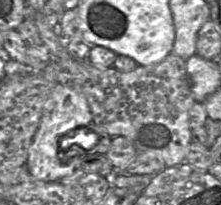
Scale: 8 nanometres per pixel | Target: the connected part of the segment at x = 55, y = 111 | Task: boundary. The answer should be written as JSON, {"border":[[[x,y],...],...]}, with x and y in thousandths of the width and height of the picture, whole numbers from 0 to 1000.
{"border":[[[262,405],[195,527],[176,624],[131,722],[122,820],[136,849],[186,883],[235,888],[321,854],[362,824],[362,776],[385,732],[348,707],[276,741],[271,688],[353,624],[385,624],[421,571],[385,468],[339,424]]]}

